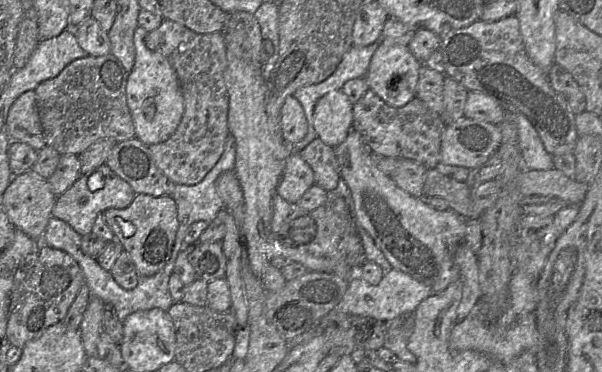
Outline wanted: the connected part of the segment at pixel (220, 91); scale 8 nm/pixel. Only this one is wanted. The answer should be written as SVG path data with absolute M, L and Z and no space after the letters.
M162 20L159 27L147 32L145 44L148 49L163 55L175 70L184 99L184 113L176 131L166 141L148 146L155 165L175 184L195 185L220 159L227 135L228 93L224 81L227 67L226 45L221 32L198 34L171 20Z

